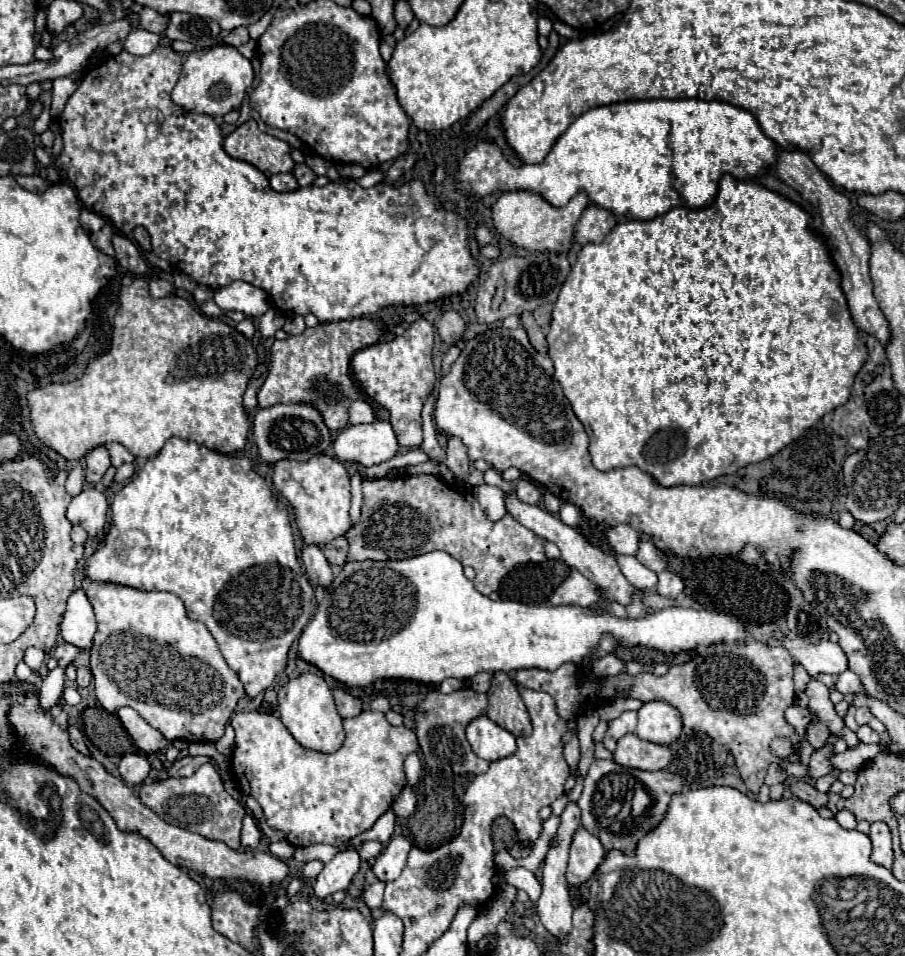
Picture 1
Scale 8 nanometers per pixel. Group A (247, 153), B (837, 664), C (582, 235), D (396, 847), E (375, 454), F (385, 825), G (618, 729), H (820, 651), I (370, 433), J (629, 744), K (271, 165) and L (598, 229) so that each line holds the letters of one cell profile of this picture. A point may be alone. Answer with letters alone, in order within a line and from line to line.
A K
B H
C L
D
E I
F
G
J

